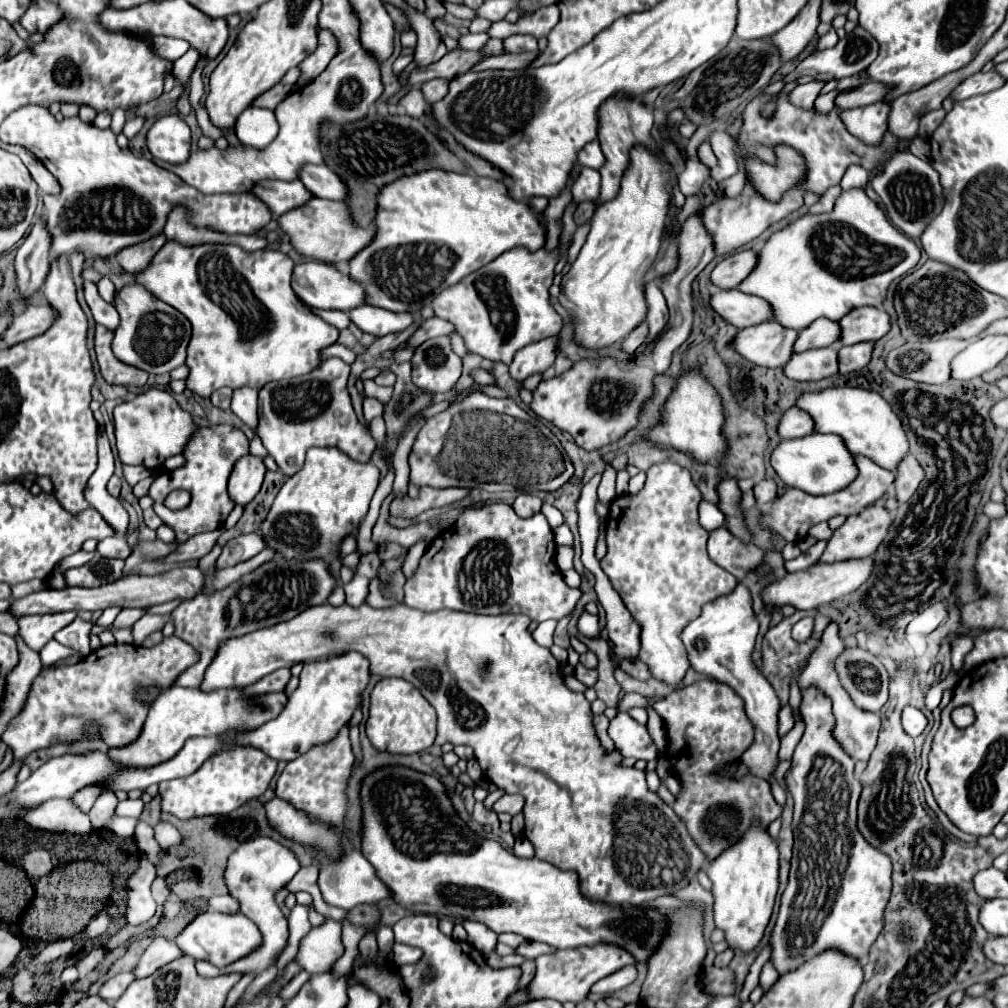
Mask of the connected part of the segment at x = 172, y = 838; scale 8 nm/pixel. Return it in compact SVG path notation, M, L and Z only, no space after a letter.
M159 820L159 824L155 826L155 840L157 840L159 846L163 846L163 848L181 842L177 828L175 828L173 824L169 824L169 822L163 822L163 820Z

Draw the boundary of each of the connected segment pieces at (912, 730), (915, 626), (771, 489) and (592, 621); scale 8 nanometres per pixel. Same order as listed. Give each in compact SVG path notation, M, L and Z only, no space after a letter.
M905 706L903 712L901 712L901 724L903 724L903 730L909 734L909 736L919 736L925 726L927 726L927 718L923 716L921 710L913 708L913 706Z
M931 604L923 608L909 624L907 624L907 634L929 634L933 632L941 622L947 620L947 610L945 604Z
M761 480L759 484L753 486L753 494L755 494L755 502L761 506L773 502L773 496L777 496L777 486L773 480Z
M583 612L581 618L579 618L579 622L577 622L577 626L579 626L579 630L581 630L585 636L593 638L593 636L599 634L599 624L597 624L597 620L599 620L597 616L593 616L593 614L589 614L589 612Z

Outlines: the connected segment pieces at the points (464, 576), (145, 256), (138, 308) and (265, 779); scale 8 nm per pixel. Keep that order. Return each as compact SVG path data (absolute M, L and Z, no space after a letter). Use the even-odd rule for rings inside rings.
M483 504L481 508L465 508L459 520L439 534L427 548L413 578L405 582L405 604L417 610L463 610L473 614L525 614L535 622L547 618L561 620L575 610L581 598L579 588L569 588L563 574L553 564L555 542L547 518L539 512L531 518L519 518L509 504Z
M161 234L157 236L157 240L149 240L149 244L137 244L137 248L125 248L125 252L119 252L115 260L127 274L137 276L151 264L153 256L161 250L163 244L165 244L165 236Z
M137 282L117 290L113 306L121 316L111 342L113 356L119 362L145 370L147 374L167 374L185 362L187 344L191 340L191 324L179 310L165 304Z
M255 748L225 750L209 758L191 776L163 782L159 786L161 810L181 820L195 818L195 816L233 812L233 808L239 808L241 804L245 804L245 800L259 798L269 788L269 782L275 770L277 770L277 760L269 760L269 756L265 756L263 752L257 752Z

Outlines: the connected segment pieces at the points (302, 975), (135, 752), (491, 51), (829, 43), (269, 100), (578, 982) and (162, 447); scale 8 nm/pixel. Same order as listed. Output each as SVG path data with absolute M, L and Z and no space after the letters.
M299 972L299 974L281 990L281 998L289 1002L289 1000L299 992L299 988L301 988L307 980L309 980L309 974L307 974L307 972Z
M175 686L167 692L159 694L151 704L149 716L145 720L141 736L125 746L109 750L111 760L117 760L125 766L153 766L173 758L191 736L217 736L229 730L253 730L281 714L287 704L285 692L269 692L255 698L245 696L243 688L219 688L211 692L203 692L201 688L183 688Z
M491 38L481 50L479 50L483 56L501 56L505 54L505 46L503 46L503 40L497 40L497 38Z
M831 28L827 34L823 34L823 36L819 36L819 42L813 46L813 54L815 52L819 52L819 50L825 50L825 48L833 48L835 44L837 44L837 32Z
M277 84L277 86L273 86L271 90L267 90L265 94L259 94L259 96L253 100L253 104L273 110L289 92L291 92L291 86L281 86L281 84Z
M599 942L595 946L585 946L585 948L571 948L571 950L557 950L555 954L545 954L545 956L537 956L535 958L535 966L537 966L537 974L531 982L529 988L517 992L515 996L509 998L509 1004L519 1004L519 1002L525 1002L525 1000L531 1000L531 998L555 998L559 1002L581 1002L591 986L621 970L623 966L629 966L629 964L635 964L635 958L625 952L621 946L617 944L605 944L605 942Z
M151 388L139 394L133 402L123 402L117 406L117 454L123 464L141 464L149 470L161 470L169 456L181 454L193 434L197 424L191 414L181 410L177 402L161 402L163 394Z

